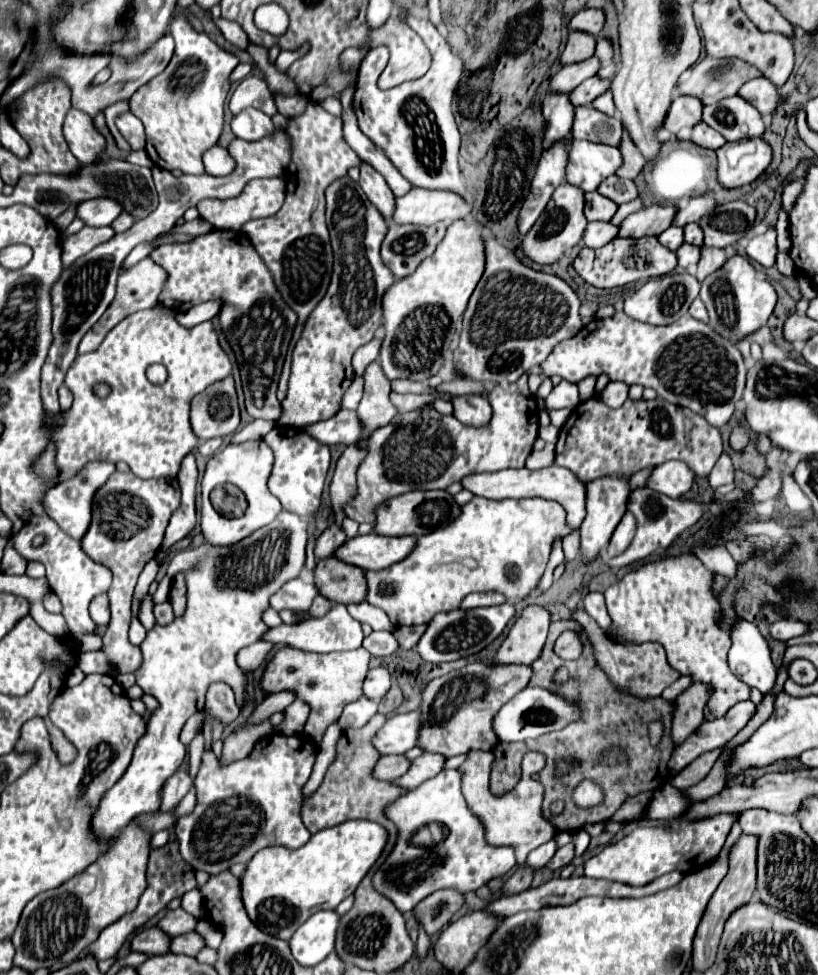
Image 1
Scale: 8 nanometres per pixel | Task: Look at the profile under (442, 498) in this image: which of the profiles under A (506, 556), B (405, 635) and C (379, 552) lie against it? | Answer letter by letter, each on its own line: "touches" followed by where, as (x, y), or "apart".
A: touches (441, 527)
B: apart
C: touches (394, 535)

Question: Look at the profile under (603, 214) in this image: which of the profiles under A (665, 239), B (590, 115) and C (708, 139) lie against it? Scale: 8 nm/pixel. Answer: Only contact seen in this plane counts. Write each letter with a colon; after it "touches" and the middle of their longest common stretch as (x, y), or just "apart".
A: apart
B: apart
C: apart

